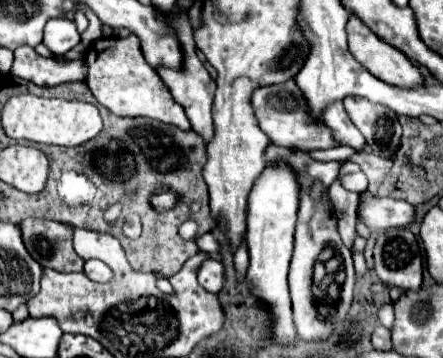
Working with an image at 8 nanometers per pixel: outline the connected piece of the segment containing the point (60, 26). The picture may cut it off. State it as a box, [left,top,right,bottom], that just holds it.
[43,18,81,56]

